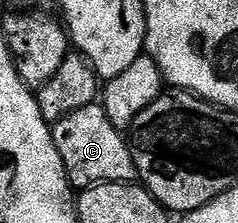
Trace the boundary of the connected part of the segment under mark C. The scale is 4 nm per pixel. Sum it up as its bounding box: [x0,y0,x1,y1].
[52,104,135,190]

